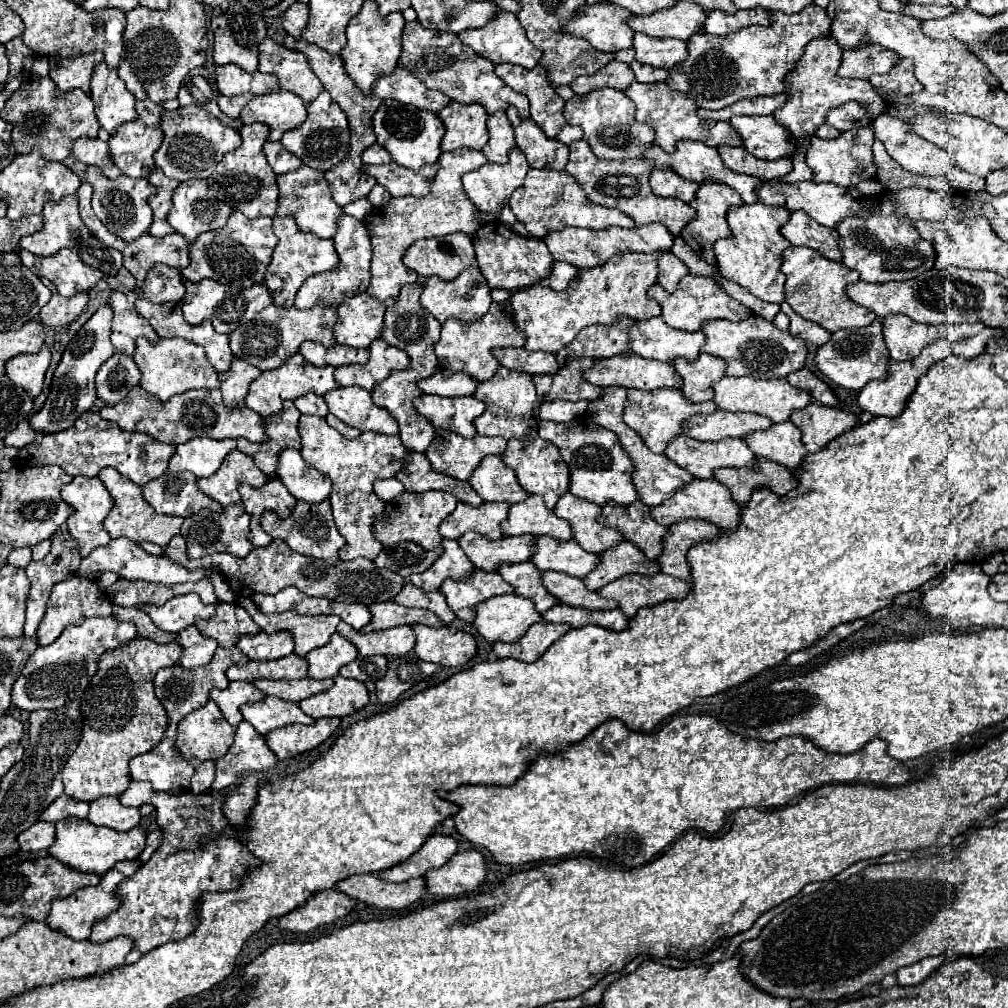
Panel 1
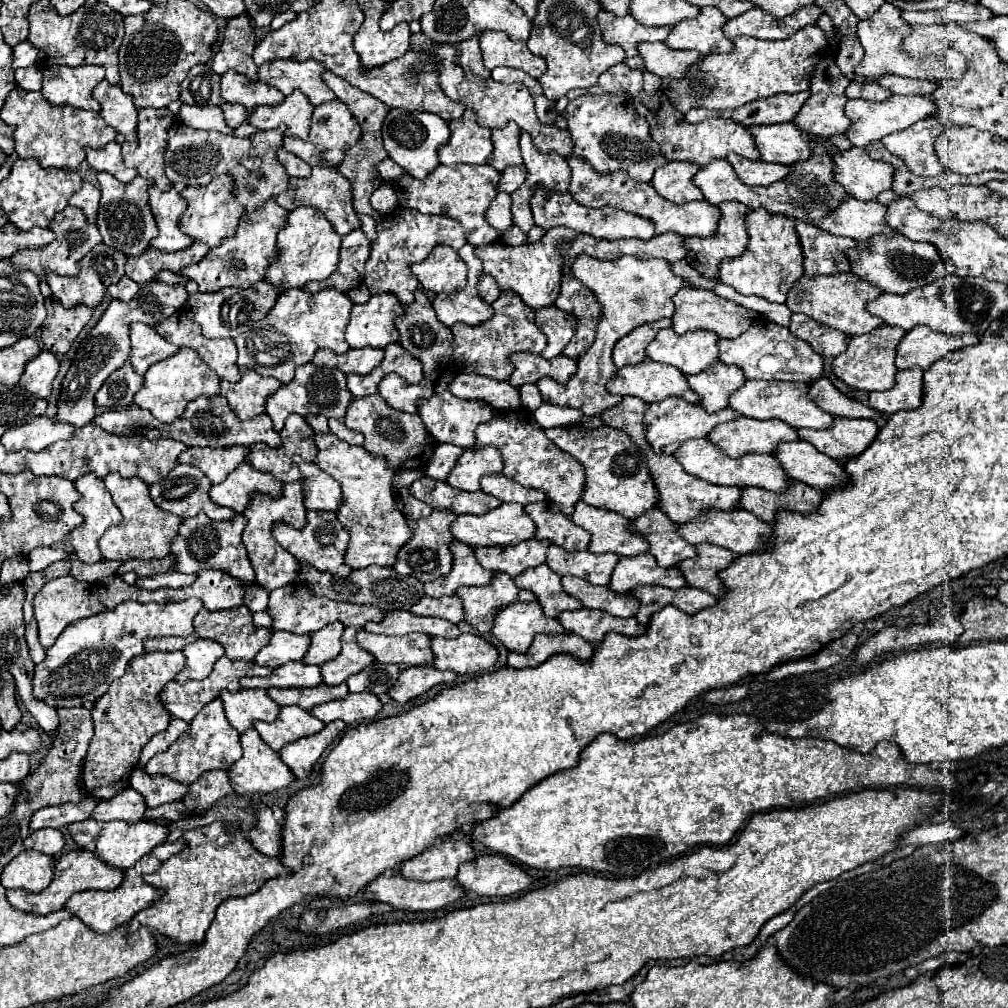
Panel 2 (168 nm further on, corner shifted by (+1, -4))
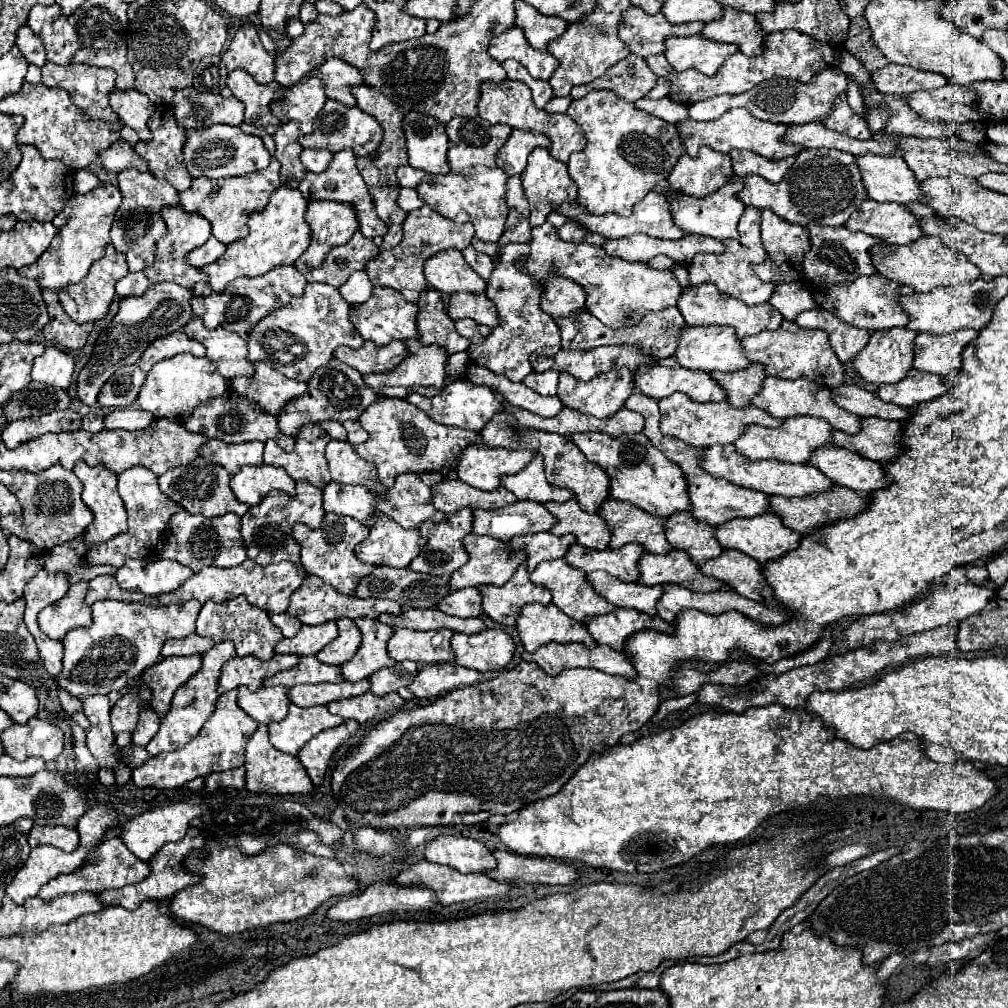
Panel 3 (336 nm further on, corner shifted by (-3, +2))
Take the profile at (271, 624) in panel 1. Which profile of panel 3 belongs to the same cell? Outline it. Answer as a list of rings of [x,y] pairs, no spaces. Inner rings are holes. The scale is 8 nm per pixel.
[[[340,617],[336,623],[338,623],[338,637],[316,653],[316,657],[326,665],[346,663],[356,653],[360,641],[362,641],[362,635],[360,635],[358,627],[354,625],[354,621]]]

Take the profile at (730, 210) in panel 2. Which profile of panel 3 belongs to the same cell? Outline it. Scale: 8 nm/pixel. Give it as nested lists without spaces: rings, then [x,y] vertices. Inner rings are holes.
[[[746,207],[740,223],[738,223],[738,239],[726,239],[724,243],[724,253],[712,255],[712,253],[698,253],[694,257],[694,265],[688,267],[690,271],[690,285],[698,283],[714,283],[722,293],[736,297],[748,305],[758,305],[766,303],[774,291],[774,283],[762,283],[756,273],[752,271],[752,263],[762,263],[766,259],[766,251],[760,241],[760,209],[756,207]]]

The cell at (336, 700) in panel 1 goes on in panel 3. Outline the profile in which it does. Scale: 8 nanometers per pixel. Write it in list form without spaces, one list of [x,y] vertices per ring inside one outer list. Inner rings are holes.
[[[362,693],[350,699],[332,701],[326,707],[332,715],[340,715],[342,719],[356,719],[358,723],[368,723],[374,717],[400,709],[402,705],[404,705],[404,699],[400,699],[398,693],[390,693],[384,697],[378,697],[374,693]]]

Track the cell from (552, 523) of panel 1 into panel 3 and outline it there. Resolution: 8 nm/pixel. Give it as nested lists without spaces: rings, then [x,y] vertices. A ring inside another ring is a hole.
[[[570,499],[566,503],[544,503],[544,507],[556,517],[554,527],[550,533],[566,535],[572,533],[578,543],[586,549],[606,549],[610,541],[610,529],[606,527],[604,519],[596,513],[586,513],[580,509],[578,501]]]

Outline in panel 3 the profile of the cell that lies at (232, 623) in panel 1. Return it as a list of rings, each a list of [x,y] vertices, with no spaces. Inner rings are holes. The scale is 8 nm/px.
[[[236,597],[228,599],[222,603],[206,601],[200,609],[200,615],[196,619],[196,633],[202,637],[212,637],[214,643],[220,641],[234,641],[236,653],[242,655],[256,655],[262,661],[268,661],[274,655],[274,645],[282,639],[282,631],[272,625],[268,619],[268,613],[252,603],[246,601],[246,597]]]

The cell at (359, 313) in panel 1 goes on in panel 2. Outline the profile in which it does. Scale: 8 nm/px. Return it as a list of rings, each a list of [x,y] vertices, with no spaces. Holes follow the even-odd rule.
[[[392,293],[372,295],[368,303],[354,305],[350,323],[346,327],[346,341],[350,347],[386,347],[398,343],[394,319],[402,315],[404,307]]]

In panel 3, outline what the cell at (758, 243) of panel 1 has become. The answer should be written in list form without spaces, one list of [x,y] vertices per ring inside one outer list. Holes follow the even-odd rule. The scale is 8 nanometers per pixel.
[[[762,209],[762,243],[768,253],[768,259],[760,265],[754,265],[754,273],[762,281],[768,281],[768,283],[772,281],[776,285],[782,285],[782,283],[798,283],[804,279],[802,261],[804,261],[806,251],[810,249],[808,233],[804,227],[784,221],[782,217],[774,215],[772,209]]]

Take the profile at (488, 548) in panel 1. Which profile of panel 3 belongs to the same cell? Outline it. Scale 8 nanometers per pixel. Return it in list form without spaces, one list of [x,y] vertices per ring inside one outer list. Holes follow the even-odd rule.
[[[532,533],[514,537],[508,547],[512,551],[526,553],[526,569],[532,573],[538,563],[564,557],[566,549],[574,543],[574,535],[552,535],[552,533]]]

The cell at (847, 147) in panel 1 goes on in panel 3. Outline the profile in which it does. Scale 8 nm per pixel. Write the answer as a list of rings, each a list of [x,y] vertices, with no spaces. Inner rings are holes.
[[[864,155],[856,157],[866,193],[874,201],[908,203],[920,199],[920,183],[898,155]]]

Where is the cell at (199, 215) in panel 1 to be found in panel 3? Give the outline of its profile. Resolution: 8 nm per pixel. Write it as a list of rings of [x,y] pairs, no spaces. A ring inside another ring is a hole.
[[[270,161],[270,165],[262,171],[254,171],[250,175],[240,175],[240,177],[226,177],[226,179],[216,179],[210,181],[206,177],[198,177],[192,181],[192,187],[180,193],[180,205],[190,211],[198,213],[204,219],[210,221],[212,225],[212,235],[220,243],[234,243],[248,233],[248,215],[254,211],[260,211],[266,207],[272,191],[280,185],[280,165],[278,161]]]

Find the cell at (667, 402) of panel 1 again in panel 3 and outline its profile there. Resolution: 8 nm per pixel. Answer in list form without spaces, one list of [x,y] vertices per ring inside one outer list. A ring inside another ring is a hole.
[[[674,393],[666,399],[660,399],[660,431],[664,435],[676,437],[692,447],[710,447],[716,443],[734,443],[746,425],[762,425],[762,427],[778,427],[782,419],[770,417],[766,411],[748,405],[744,409],[734,409],[726,401],[720,403],[696,403],[684,393]]]

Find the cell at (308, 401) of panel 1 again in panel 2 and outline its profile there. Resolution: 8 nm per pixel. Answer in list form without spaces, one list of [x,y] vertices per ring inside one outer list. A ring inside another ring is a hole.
[[[308,415],[306,421],[310,423],[310,427],[316,431],[316,433],[328,433],[328,419],[324,415]]]

